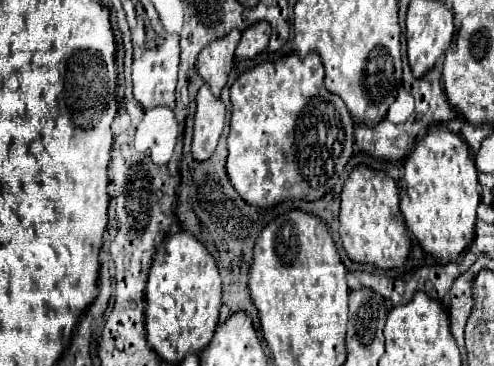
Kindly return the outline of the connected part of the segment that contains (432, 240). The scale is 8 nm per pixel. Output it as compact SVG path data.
M442 125L430 129L404 163L404 177L400 181L400 211L406 229L436 261L454 263L474 241L478 203L478 169L464 139Z

